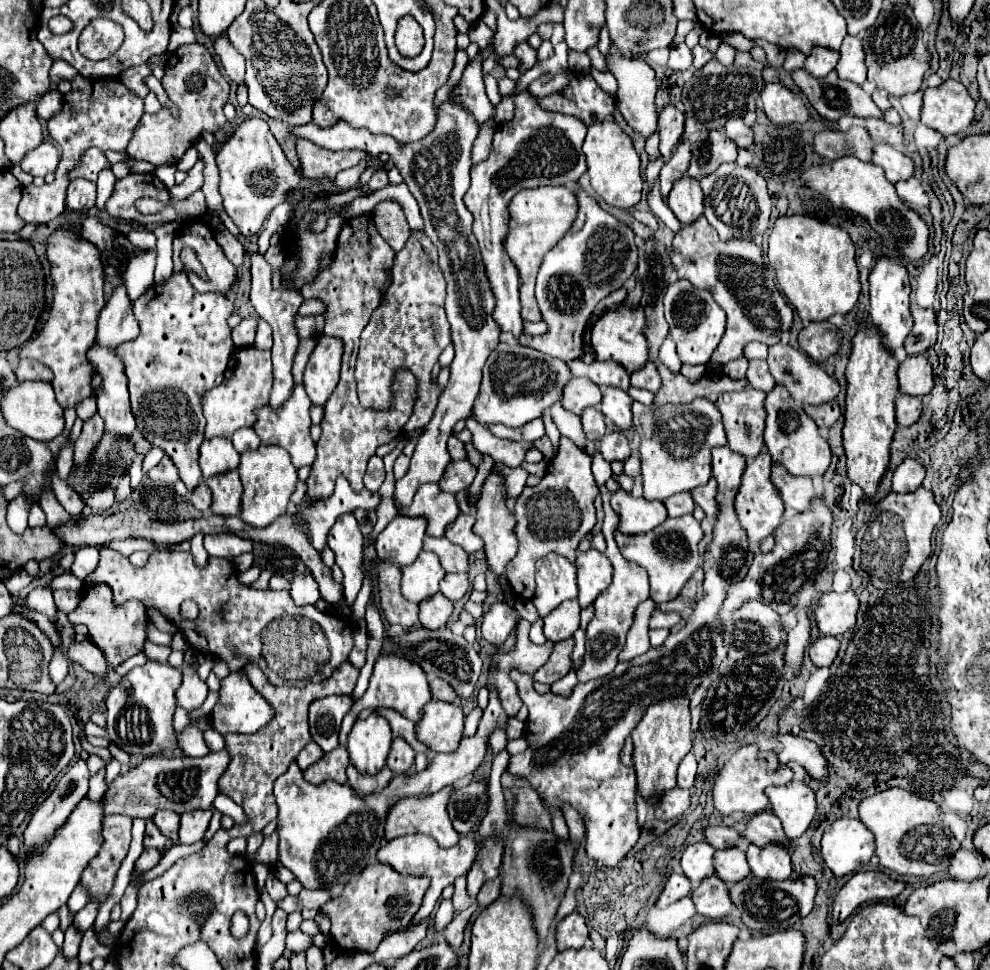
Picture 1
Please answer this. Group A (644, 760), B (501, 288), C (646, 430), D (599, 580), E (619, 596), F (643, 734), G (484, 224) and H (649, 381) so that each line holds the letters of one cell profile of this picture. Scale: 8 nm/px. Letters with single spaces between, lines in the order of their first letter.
A F
B G
C
D
E
H

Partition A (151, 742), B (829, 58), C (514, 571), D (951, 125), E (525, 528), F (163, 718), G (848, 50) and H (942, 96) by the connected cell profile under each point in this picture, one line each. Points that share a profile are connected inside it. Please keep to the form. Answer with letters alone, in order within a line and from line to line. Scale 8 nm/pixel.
A F
B
C E
D H
G

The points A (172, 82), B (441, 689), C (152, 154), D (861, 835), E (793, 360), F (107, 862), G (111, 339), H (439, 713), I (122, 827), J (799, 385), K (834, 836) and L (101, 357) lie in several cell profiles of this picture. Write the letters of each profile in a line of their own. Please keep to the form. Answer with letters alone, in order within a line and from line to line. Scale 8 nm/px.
A C
B
D K
E J
F I
G
H
L

